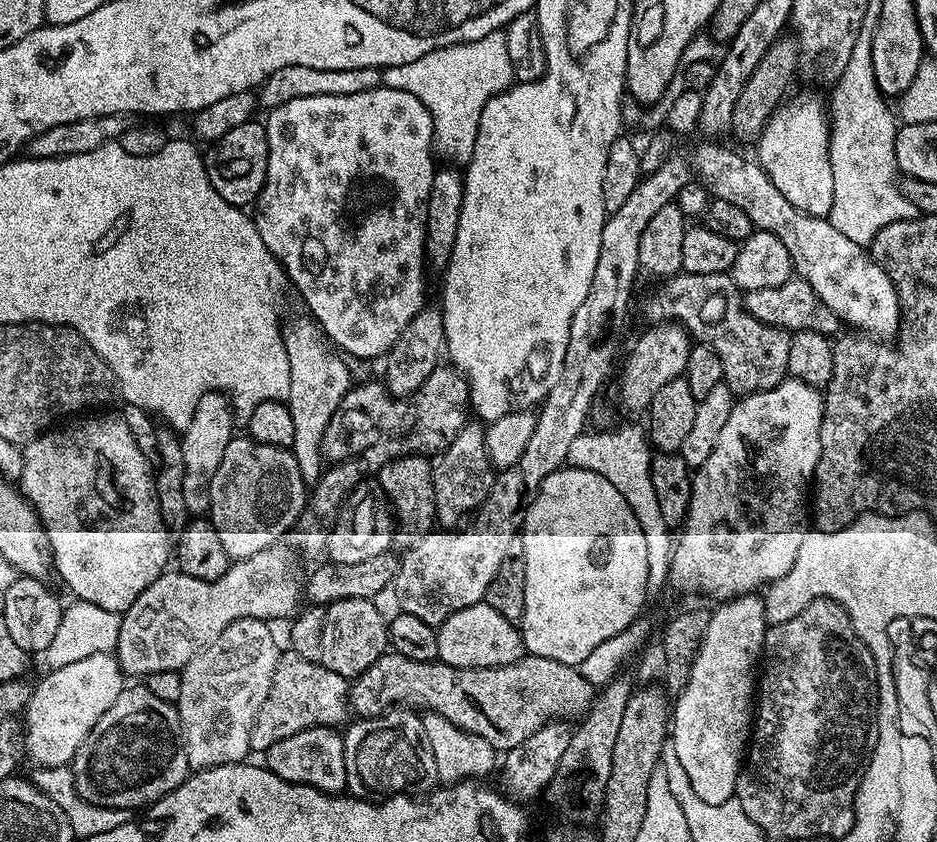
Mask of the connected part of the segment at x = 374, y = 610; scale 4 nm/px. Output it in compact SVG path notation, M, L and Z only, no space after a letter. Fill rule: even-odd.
M351 596L345 600L336 600L327 605L324 617L326 626L322 630L322 654L319 663L334 674L342 674L349 682L361 676L384 652L389 651L388 620L380 613L375 599L363 600Z

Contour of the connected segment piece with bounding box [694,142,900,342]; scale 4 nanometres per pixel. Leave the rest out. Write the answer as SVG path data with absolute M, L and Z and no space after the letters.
M704 142L696 152L696 164L694 160L694 172L699 183L703 184L709 197L730 202L734 206L742 206L746 218L750 218L753 229L769 232L786 246L786 254L792 259L792 271L799 279L806 281L810 290L822 298L822 302L845 325L867 334L877 341L888 342L899 333L900 330L900 299L896 293L894 282L882 270L882 266L866 251L866 248L858 242L852 242L841 231L836 230L828 218L811 216L794 206L778 191L778 186L770 182L770 178L764 173L763 168L755 159L747 160L739 156L732 148L719 148L719 143Z

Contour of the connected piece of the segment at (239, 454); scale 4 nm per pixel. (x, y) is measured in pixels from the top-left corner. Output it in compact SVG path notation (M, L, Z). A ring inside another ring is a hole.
M241 434L233 438L230 446L226 446L226 454L222 454L218 470L214 470L214 478L210 482L210 498L212 525L214 530L218 530L218 538L222 538L222 547L226 549L229 561L235 562L258 554L258 550L273 548L285 539L284 535L295 526L296 519L306 512L306 482L298 470L298 462L292 451L278 446L266 446Z

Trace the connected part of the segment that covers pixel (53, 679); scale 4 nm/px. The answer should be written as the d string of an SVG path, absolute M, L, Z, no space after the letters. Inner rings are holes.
M110 652L90 654L90 658L82 658L82 662L70 662L61 668L45 671L45 676L35 681L32 697L22 713L22 731L24 734L24 750L27 759L41 768L62 768L71 765L76 757L78 746L94 730L98 718L118 702L118 694L126 687L126 677L115 655Z

